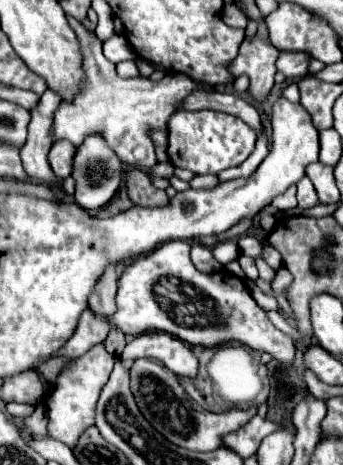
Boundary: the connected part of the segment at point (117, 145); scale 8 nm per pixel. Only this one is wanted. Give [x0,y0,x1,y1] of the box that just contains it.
[52,16,214,168]

